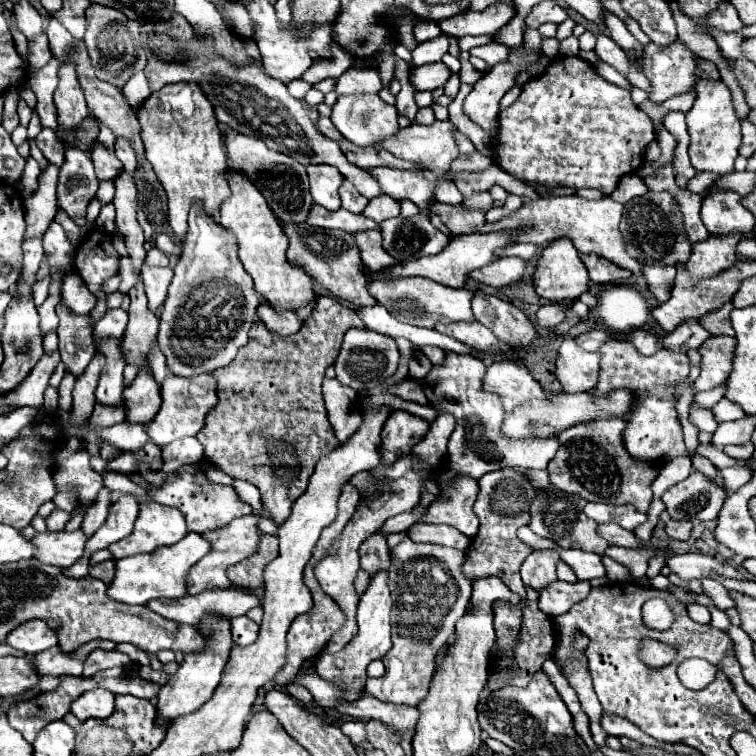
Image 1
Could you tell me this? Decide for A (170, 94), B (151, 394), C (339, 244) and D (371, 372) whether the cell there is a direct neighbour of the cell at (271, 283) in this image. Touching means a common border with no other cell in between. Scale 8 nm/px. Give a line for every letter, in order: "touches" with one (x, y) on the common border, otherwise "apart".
A: touches (229, 189)
B: apart
C: touches (289, 260)
D: apart

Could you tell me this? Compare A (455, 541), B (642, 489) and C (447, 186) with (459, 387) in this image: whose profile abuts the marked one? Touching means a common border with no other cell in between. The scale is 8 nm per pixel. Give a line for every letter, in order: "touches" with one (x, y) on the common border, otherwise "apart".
A: touches (412, 525)
B: touches (555, 453)
C: apart

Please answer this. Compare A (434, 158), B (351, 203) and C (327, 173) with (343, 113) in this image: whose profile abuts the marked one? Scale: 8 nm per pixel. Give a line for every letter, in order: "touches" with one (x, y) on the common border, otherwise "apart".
A: touches (386, 137)
B: apart
C: apart

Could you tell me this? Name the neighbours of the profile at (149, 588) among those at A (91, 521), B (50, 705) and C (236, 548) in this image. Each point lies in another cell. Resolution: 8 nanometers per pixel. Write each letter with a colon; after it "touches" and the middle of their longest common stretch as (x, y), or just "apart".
A: apart
B: apart
C: touches (197, 562)

